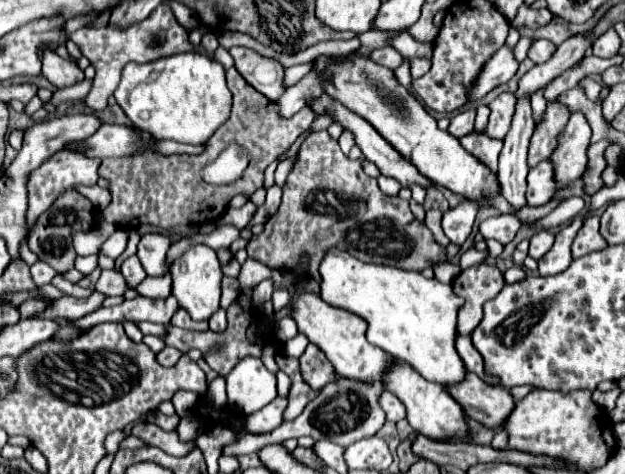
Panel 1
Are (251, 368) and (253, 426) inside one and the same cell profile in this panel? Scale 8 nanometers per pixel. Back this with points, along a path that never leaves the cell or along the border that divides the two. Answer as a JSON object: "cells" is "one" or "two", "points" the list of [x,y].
{"cells":"two","points":[[245,417],[256,413],[256,411],[260,411],[260,409],[263,409],[264,407],[266,407],[266,405],[269,405],[278,396]]}

